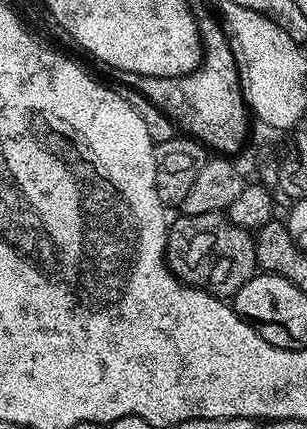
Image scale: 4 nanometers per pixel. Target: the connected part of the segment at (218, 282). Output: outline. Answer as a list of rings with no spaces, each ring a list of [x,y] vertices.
[[[208,212],[207,214],[199,214],[198,216],[178,215],[178,220],[175,219],[169,225],[169,237],[165,243],[165,258],[171,271],[175,273],[177,279],[195,288],[204,288],[207,292],[212,292],[213,295],[222,298],[231,298],[237,291],[248,282],[248,280],[258,271],[257,266],[257,242],[254,233],[248,228],[240,228],[229,221],[228,215],[221,212]]]

